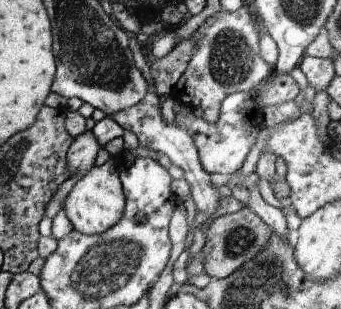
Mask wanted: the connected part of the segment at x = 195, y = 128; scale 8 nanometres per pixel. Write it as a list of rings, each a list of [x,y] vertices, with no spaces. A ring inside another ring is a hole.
[[[235,92],[228,95],[220,108],[218,122],[208,124],[202,117],[196,117],[190,108],[179,106],[175,110],[174,123],[182,130],[186,130],[194,138],[195,146],[199,152],[199,159],[204,170],[220,172],[229,176],[240,171],[244,160],[252,146],[256,144],[258,133],[264,127],[263,109],[258,105],[254,92]]]

